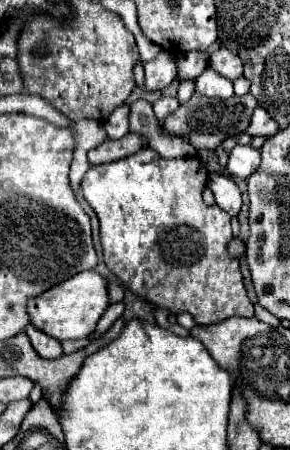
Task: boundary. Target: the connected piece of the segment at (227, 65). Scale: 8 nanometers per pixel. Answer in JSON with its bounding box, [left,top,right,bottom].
[210,48,242,80]

